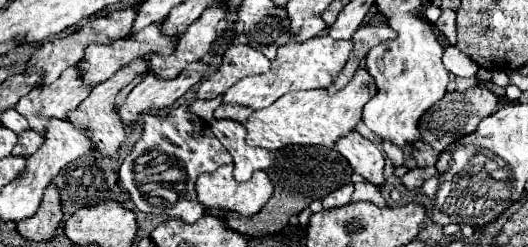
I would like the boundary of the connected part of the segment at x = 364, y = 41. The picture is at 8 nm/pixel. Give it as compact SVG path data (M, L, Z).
M382 24L382 26L362 26L362 28L358 28L356 34L352 36L354 48L352 48L350 60L346 62L346 66L344 66L344 70L338 74L338 78L328 86L328 94L334 94L334 92L342 90L342 88L348 84L348 80L352 80L354 72L358 70L358 66L360 66L362 58L368 54L368 50L370 50L372 46L378 46L378 44L384 42L384 40L394 38L394 34L396 34L396 32L394 32L392 28L388 28L386 24Z

